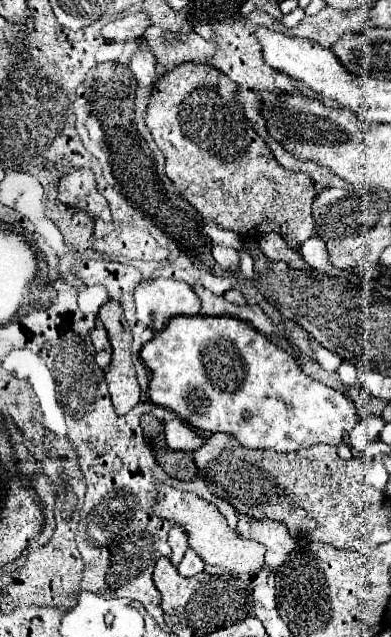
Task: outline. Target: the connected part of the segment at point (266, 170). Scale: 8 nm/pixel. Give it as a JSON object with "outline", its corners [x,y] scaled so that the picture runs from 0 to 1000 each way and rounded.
{"outline":[[[514,99],[453,102],[422,111],[396,130],[376,162],[371,196],[422,243],[422,275],[442,284],[463,309],[478,312],[524,344],[550,347],[565,359],[601,363],[621,375],[657,375],[662,369],[703,363],[744,391],[754,391],[806,369],[801,312],[811,300],[801,281],[780,268],[734,268],[708,256],[683,224],[627,187],[616,165],[601,155],[606,143],[606,130],[550,105]]]}

